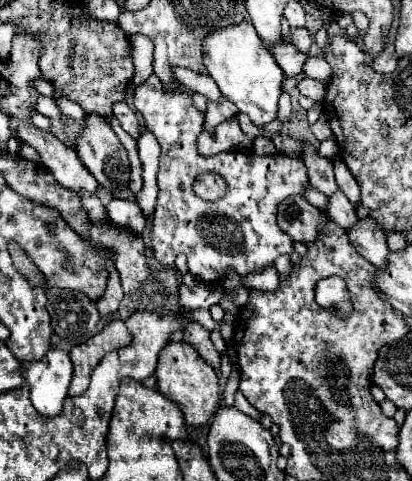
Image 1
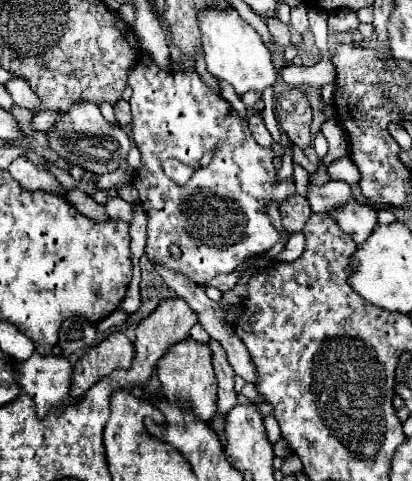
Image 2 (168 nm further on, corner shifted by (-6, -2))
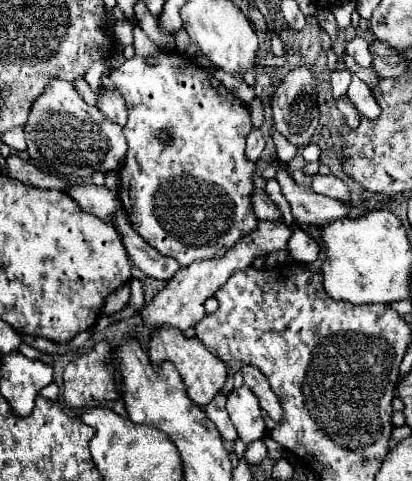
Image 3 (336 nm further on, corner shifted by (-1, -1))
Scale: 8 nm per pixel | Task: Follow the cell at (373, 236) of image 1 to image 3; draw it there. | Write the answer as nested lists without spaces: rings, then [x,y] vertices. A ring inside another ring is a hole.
[[[279,169],[275,179],[279,181],[281,193],[289,201],[293,217],[301,229],[307,229],[307,225],[327,225],[331,221],[349,217],[351,205],[327,195],[319,195],[311,187],[297,185],[285,169]]]

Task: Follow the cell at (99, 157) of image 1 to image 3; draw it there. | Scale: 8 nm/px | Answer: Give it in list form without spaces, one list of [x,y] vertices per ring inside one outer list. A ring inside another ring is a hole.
[[[51,81],[47,93],[35,101],[25,123],[25,139],[31,163],[45,173],[51,167],[53,173],[63,177],[91,177],[97,171],[119,171],[127,153],[123,127],[103,117],[97,107],[87,105],[69,81]]]

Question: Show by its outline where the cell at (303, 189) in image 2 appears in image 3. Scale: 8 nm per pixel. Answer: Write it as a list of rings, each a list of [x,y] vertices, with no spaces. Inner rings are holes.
[[[273,129],[273,139],[275,139],[275,145],[277,145],[277,157],[287,165],[297,155],[299,149],[295,145],[291,145],[287,139],[283,139],[283,135],[277,133],[275,129]]]

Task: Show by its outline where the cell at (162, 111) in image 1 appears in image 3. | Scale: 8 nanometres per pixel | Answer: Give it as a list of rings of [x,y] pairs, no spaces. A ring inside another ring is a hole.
[[[139,25],[135,27],[133,45],[135,57],[109,73],[109,79],[127,101],[129,111],[123,129],[129,149],[119,171],[119,199],[133,229],[159,253],[177,259],[181,267],[187,267],[193,261],[219,259],[237,245],[237,241],[253,233],[259,223],[251,203],[257,165],[245,155],[245,137],[251,131],[249,109],[243,101],[233,97],[229,89],[217,83],[211,73],[201,71],[197,65],[187,65],[193,63],[191,59],[185,59],[179,53],[159,51]],[[147,59],[155,59],[157,63],[149,65]],[[161,133],[167,133],[169,139],[161,139]]]

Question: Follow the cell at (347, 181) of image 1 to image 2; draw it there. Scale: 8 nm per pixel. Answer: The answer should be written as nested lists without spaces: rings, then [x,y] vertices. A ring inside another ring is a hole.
[[[344,156],[340,160],[336,160],[332,166],[328,166],[328,174],[332,180],[342,180],[346,184],[356,184],[360,178],[358,168],[354,166],[354,162],[350,160],[350,156]]]

